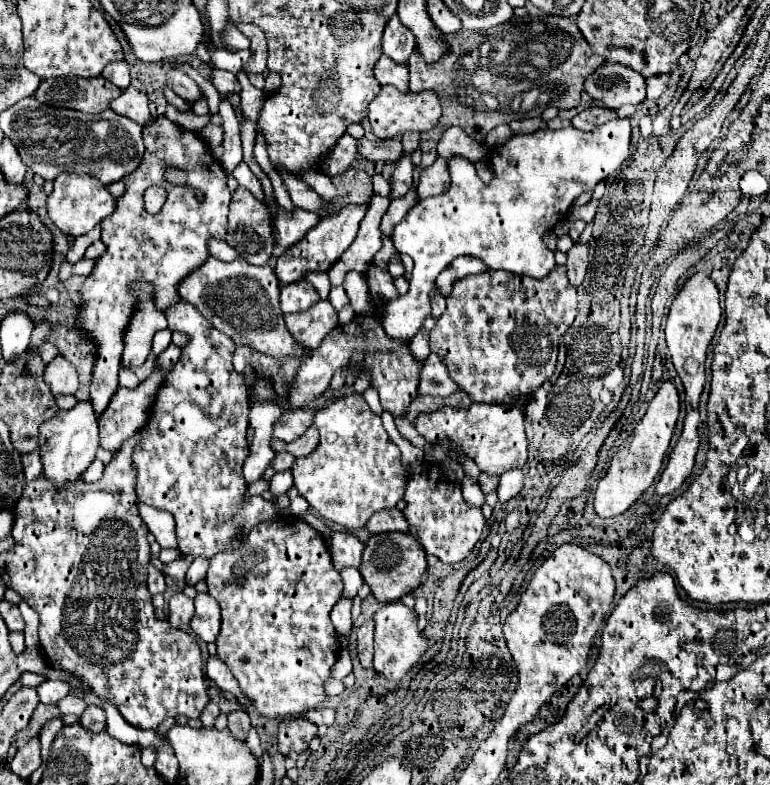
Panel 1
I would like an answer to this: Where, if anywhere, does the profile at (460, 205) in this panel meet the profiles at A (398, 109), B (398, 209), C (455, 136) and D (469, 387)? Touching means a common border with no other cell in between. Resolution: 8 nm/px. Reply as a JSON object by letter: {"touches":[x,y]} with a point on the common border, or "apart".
{"A":"apart","B":{"touches":[403,218]},"C":{"touches":[462,157]},"D":{"touches":[522,275]}}

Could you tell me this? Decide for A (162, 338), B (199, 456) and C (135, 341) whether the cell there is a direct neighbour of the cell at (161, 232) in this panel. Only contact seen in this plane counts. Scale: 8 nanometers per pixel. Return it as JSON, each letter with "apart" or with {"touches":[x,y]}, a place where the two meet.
{"A":"apart","B":{"touches":[172,305]},"C":{"touches":[134,309]}}

